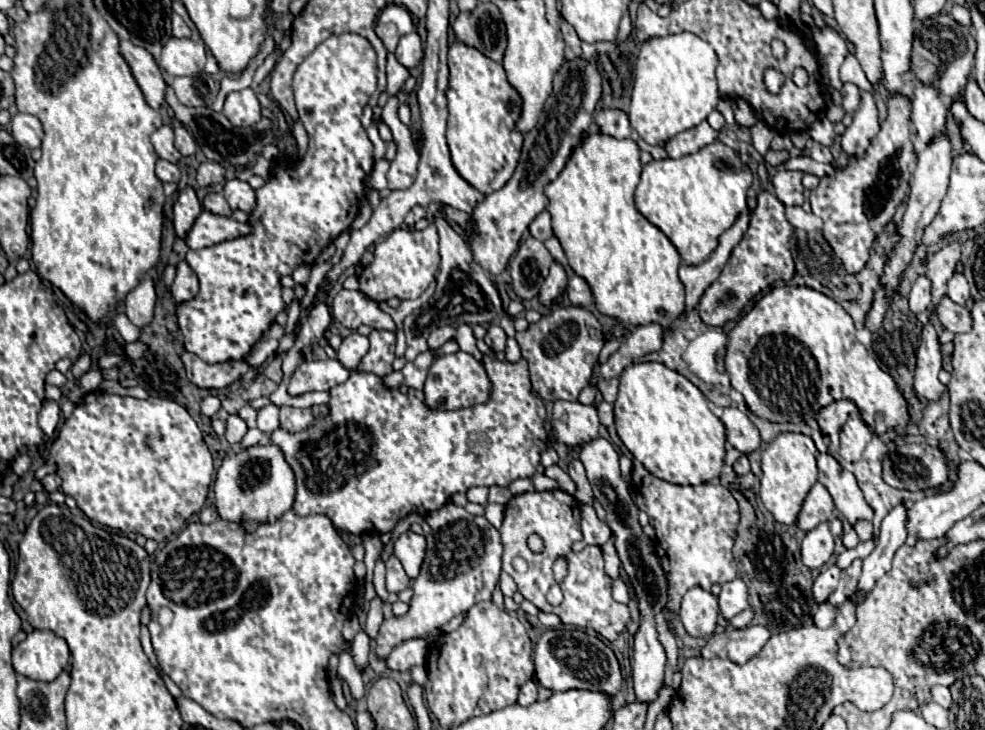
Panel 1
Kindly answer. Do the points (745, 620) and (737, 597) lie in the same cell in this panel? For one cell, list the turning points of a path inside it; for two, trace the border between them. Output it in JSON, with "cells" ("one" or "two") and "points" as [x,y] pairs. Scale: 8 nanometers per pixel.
{"cells":"two","points":[[730,622],[733,616],[740,614],[743,610],[746,610],[750,607]]}

